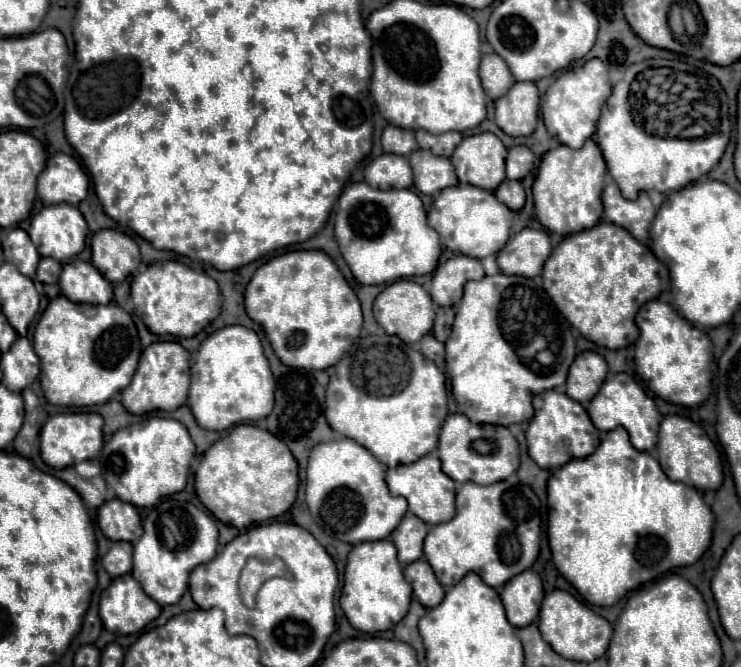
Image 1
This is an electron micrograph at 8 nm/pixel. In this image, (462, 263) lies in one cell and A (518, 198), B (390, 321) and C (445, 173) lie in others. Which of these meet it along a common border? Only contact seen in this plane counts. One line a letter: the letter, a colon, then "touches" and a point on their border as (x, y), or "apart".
A: apart
B: touches (430, 297)
C: apart

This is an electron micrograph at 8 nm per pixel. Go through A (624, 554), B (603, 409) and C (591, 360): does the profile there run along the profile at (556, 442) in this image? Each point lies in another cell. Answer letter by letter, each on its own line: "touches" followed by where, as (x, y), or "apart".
A: touches (581, 458)
B: touches (592, 421)
C: touches (573, 398)

